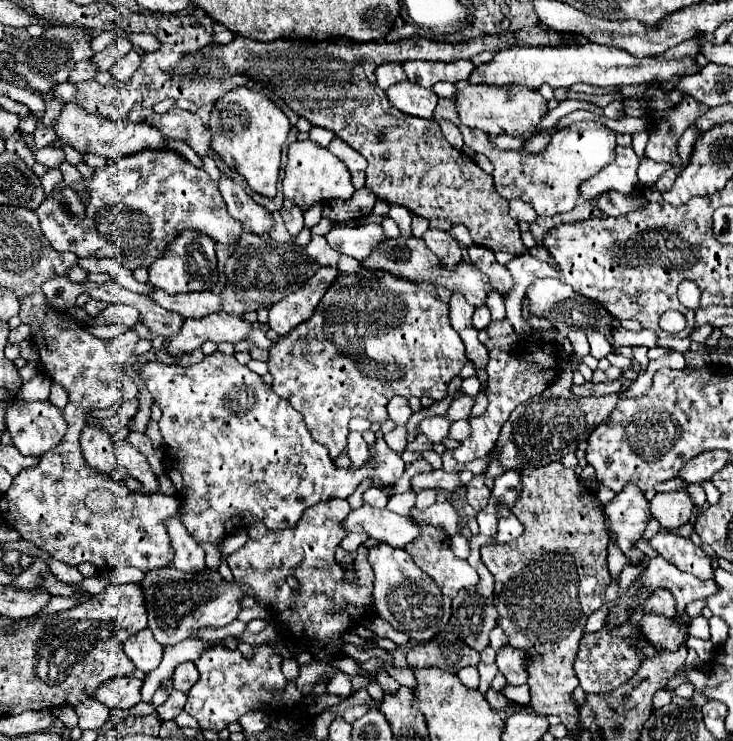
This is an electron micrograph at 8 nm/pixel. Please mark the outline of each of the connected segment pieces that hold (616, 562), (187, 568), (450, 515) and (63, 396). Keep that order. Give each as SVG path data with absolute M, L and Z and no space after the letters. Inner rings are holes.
M609 533L609 544L607 547L608 557L607 564L612 580L619 581L620 573L626 565L630 565L630 561L623 555L615 544L614 536Z
M171 517L171 521L167 523L167 531L175 549L175 557L173 557L173 567L183 571L183 573L203 573L207 571L207 563L205 563L205 551L193 541L189 539L189 533L185 533L185 527L181 525L179 517Z
M447 501L445 503L435 503L433 507L429 507L425 511L419 511L417 507L413 507L411 509L411 517L419 519L423 523L431 523L435 527L443 527L449 535L457 533L457 521L459 521L459 517L457 517L453 505L447 503Z
M53 383L50 388L49 401L60 409L64 409L68 402L68 393L61 385Z

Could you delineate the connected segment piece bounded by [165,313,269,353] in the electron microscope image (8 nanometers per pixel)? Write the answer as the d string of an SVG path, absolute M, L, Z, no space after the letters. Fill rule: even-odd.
M213 313L203 319L187 319L181 333L165 343L165 349L167 353L187 353L201 347L205 341L239 343L247 341L253 329L267 333L269 323L245 321L243 317L231 313Z

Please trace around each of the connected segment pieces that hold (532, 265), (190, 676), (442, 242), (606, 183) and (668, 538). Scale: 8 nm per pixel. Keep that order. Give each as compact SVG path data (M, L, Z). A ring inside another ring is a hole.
M517 255L513 261L507 263L507 269L511 271L513 281L515 281L513 293L509 293L509 297L507 297L507 301L513 299L511 305L521 301L521 297L525 295L525 287L533 285L533 281L555 275L555 269L551 265L537 261L533 255Z
M185 661L185 663L177 665L177 669L173 673L173 689L189 693L197 681L199 681L199 673L197 673L197 667L193 665L193 661Z
M427 229L423 235L423 241L427 243L429 249L433 249L433 253L437 253L437 257L441 257L441 263L445 267L453 267L461 261L461 249L457 239L447 233L447 231L435 231L435 229Z
M617 147L617 157L611 165L601 169L595 177L581 183L579 197L583 201L591 201L597 195L605 191L619 191L619 193L631 193L633 187L639 183L637 169L639 169L641 157L633 151L633 147Z
M657 533L649 539L649 545L681 571L689 571L699 579L713 579L711 557L701 547L695 547L691 539L677 533Z

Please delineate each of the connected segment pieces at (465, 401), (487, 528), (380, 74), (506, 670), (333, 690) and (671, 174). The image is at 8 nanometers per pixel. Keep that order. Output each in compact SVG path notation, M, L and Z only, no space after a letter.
M459 397L459 399L455 399L451 403L445 419L451 421L451 423L453 421L459 421L459 419L465 419L469 415L469 411L473 409L473 405L475 405L475 399L473 397Z
M483 509L481 513L477 513L477 523L481 535L493 537L497 533L497 517L493 517L493 509Z
M387 63L377 69L377 83L381 85L381 89L389 89L391 85L397 85L405 79L407 79L407 75L405 75L403 67L397 63Z
M505 647L497 653L497 667L505 675L509 685L523 685L527 681L525 677L525 663L523 653L513 647Z
M337 673L337 675L329 681L329 685L327 685L327 689L325 689L325 695L337 695L337 697L341 697L341 699L349 697L349 695L351 695L349 675Z
M669 169L669 171L665 171L665 173L659 177L659 181L655 183L655 189L661 191L661 193L665 193L665 191L669 191L669 189L673 187L673 183L675 183L675 171Z

